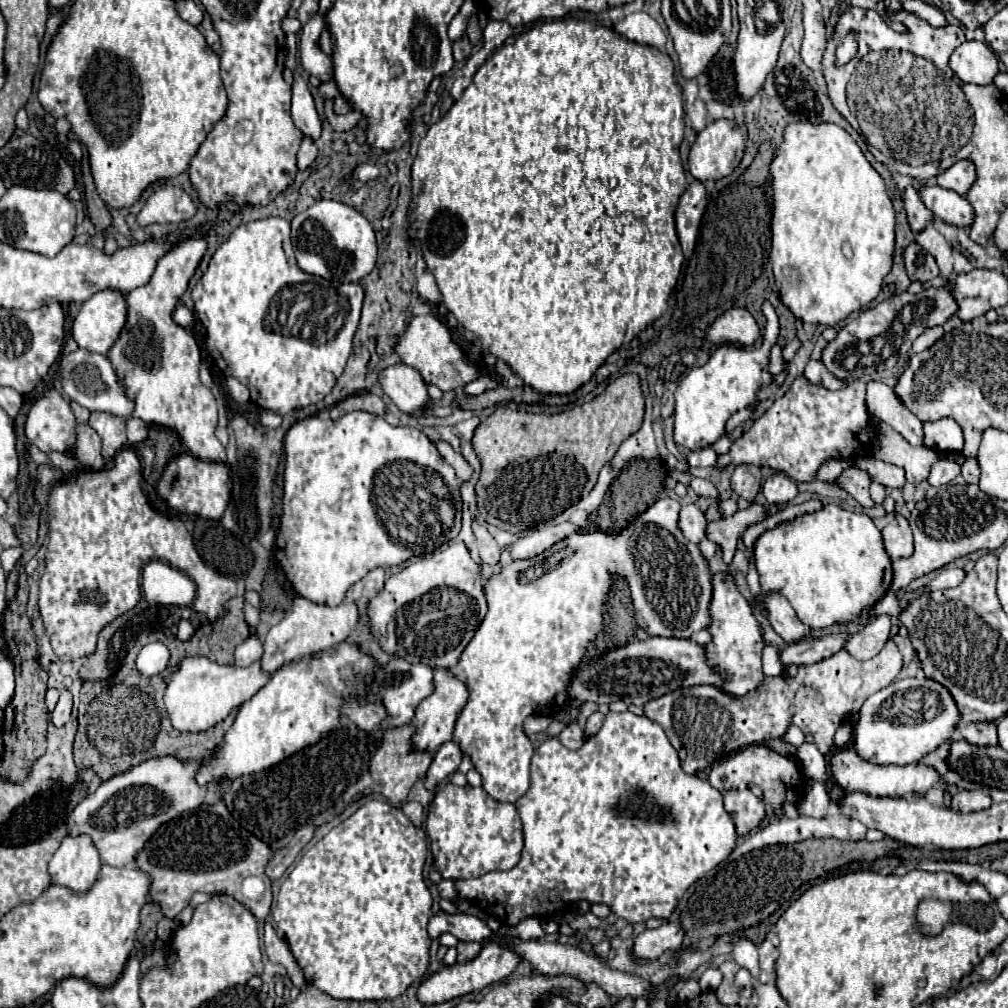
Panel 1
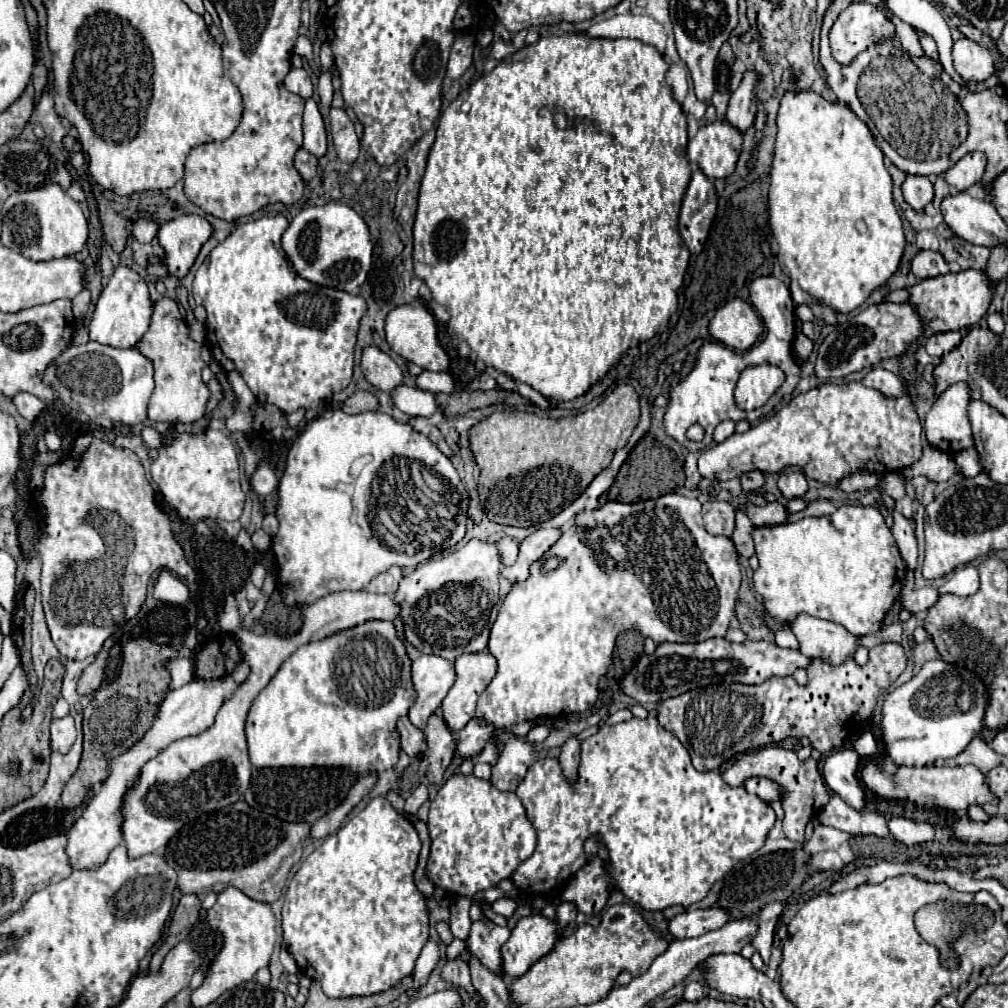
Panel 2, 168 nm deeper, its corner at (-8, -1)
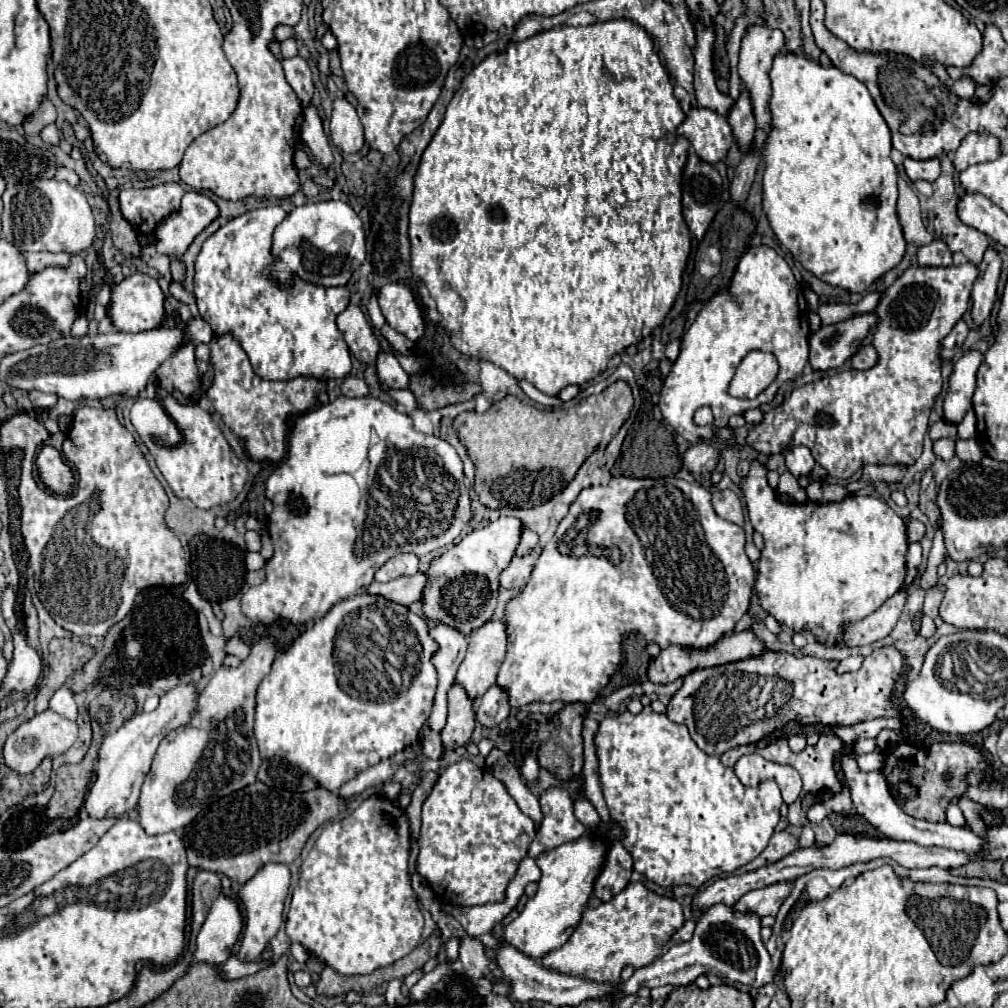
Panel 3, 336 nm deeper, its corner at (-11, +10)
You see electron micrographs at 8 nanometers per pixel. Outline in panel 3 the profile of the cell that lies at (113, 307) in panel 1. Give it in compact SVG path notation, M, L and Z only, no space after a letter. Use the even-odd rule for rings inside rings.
M133 273L113 287L111 299L107 305L107 317L119 331L125 331L125 333L151 331L163 323L163 315L165 315L163 301L165 301L165 295L163 295L157 279L153 279L145 273Z

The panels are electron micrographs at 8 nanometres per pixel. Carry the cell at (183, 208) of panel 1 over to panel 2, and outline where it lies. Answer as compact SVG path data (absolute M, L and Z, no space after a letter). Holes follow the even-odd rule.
M136 220L132 224L132 236L140 242L140 244L146 244L150 242L158 232L158 224L156 222L150 222L150 220Z

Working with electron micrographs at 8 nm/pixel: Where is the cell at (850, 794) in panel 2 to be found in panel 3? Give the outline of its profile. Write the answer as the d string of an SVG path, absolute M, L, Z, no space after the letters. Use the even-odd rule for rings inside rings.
M861 739L857 743L853 743L853 749L851 753L843 753L837 763L839 763L839 771L843 773L843 779L847 783L847 787L851 789L851 799L853 799L853 807L855 811L865 817L875 829L879 829L885 837L889 839L897 839L897 841L913 841L913 843L919 843L919 845L925 845L925 847L947 847L947 849L957 849L957 851L965 851L965 853L979 853L983 841L977 833L973 833L971 829L963 829L963 827L953 827L949 823L929 823L929 821L921 821L921 819L915 819L911 815L907 815L895 801L893 797L889 795L889 785L887 785L887 779L881 771L871 771L871 773L865 773L859 769L857 765L857 757L863 755L863 753L869 753L873 751L877 745L875 745L875 739Z

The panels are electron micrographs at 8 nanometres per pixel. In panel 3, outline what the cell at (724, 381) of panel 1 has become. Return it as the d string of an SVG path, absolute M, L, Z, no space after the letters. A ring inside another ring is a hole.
M751 247L739 261L731 285L719 291L709 303L703 305L695 323L681 339L681 353L665 377L659 409L663 419L689 443L701 443L713 437L713 433L727 425L731 415L741 415L751 407L769 403L777 389L803 373L809 357L809 307L803 297L803 289L793 277L791 267L771 247ZM801 295L801 315L799 315ZM753 351L771 351L779 361L777 379L757 399L735 399L727 393L729 381L735 375L741 359ZM699 407L711 407L715 421L709 427L697 427L693 413Z

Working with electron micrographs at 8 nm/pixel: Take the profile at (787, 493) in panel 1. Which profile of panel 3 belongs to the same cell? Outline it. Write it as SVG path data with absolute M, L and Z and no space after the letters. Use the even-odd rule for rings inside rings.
M793 447L789 451L785 451L785 465L787 465L787 471L799 479L803 475L809 475L815 461L811 457L811 451L807 447Z

